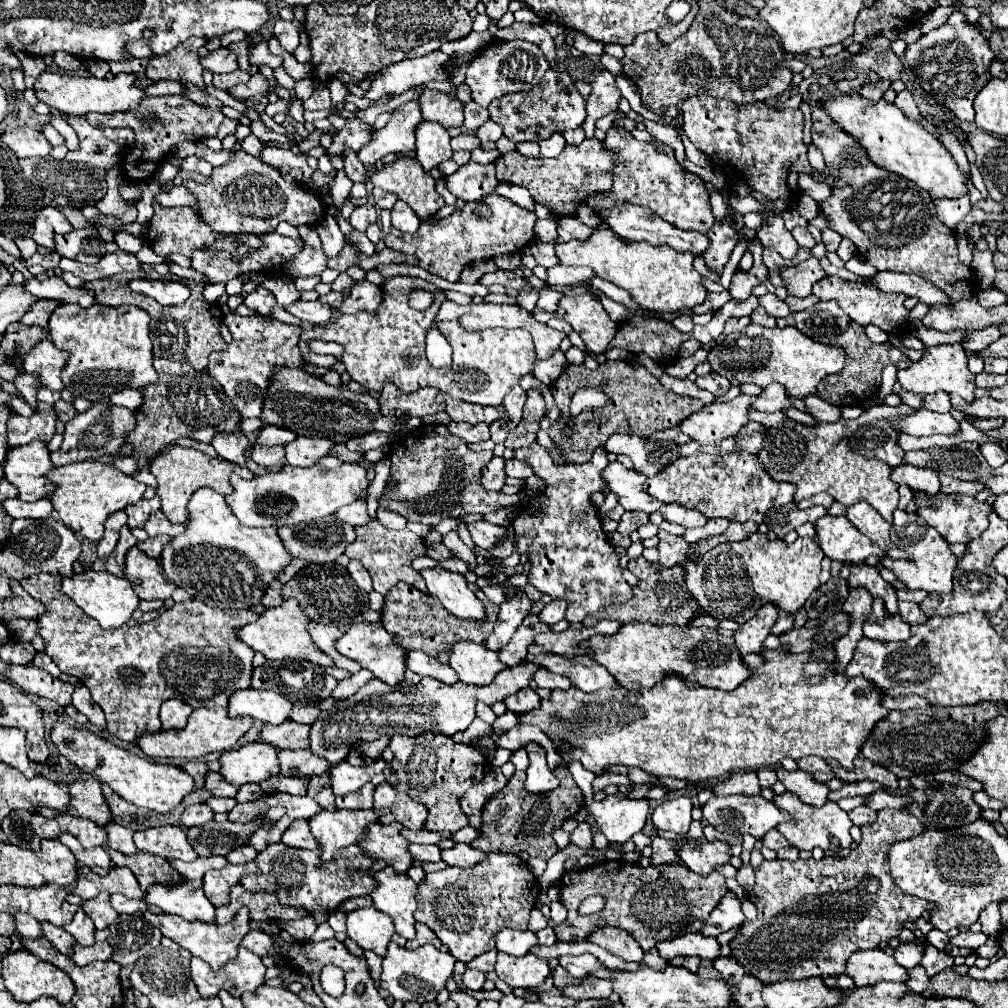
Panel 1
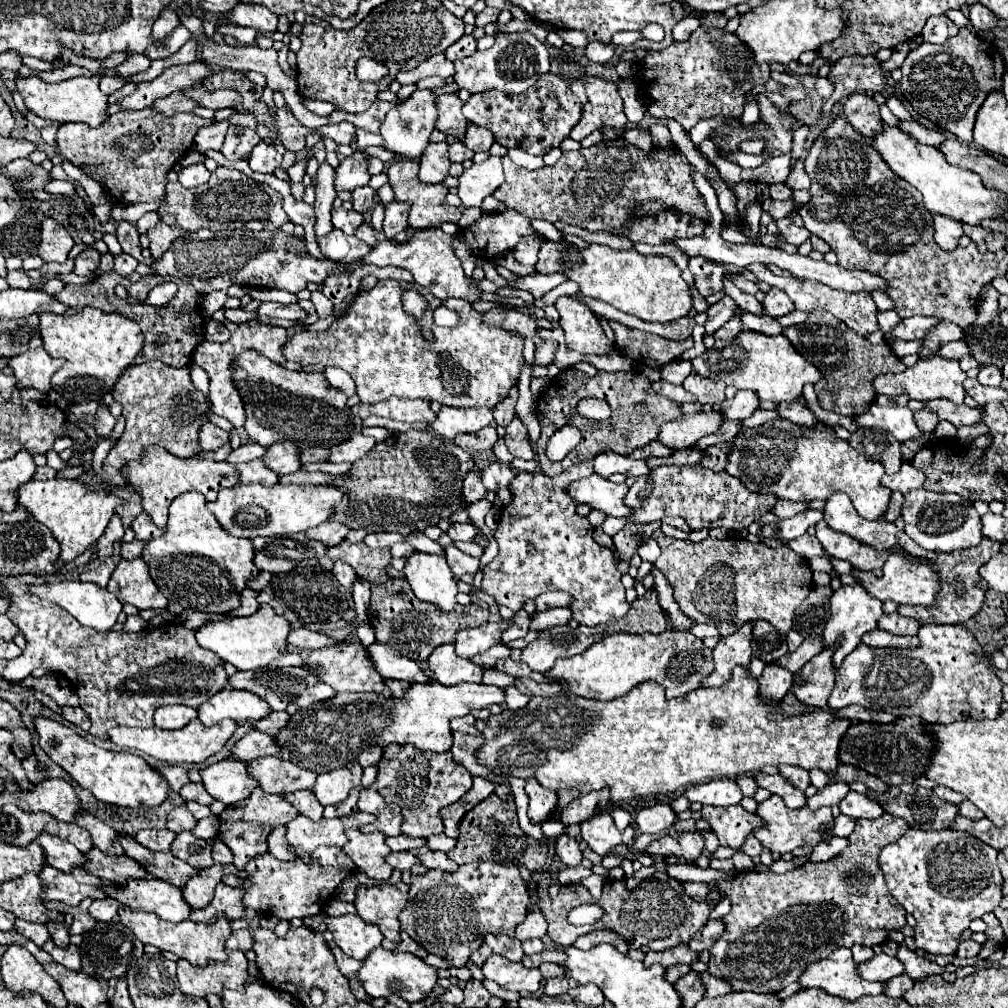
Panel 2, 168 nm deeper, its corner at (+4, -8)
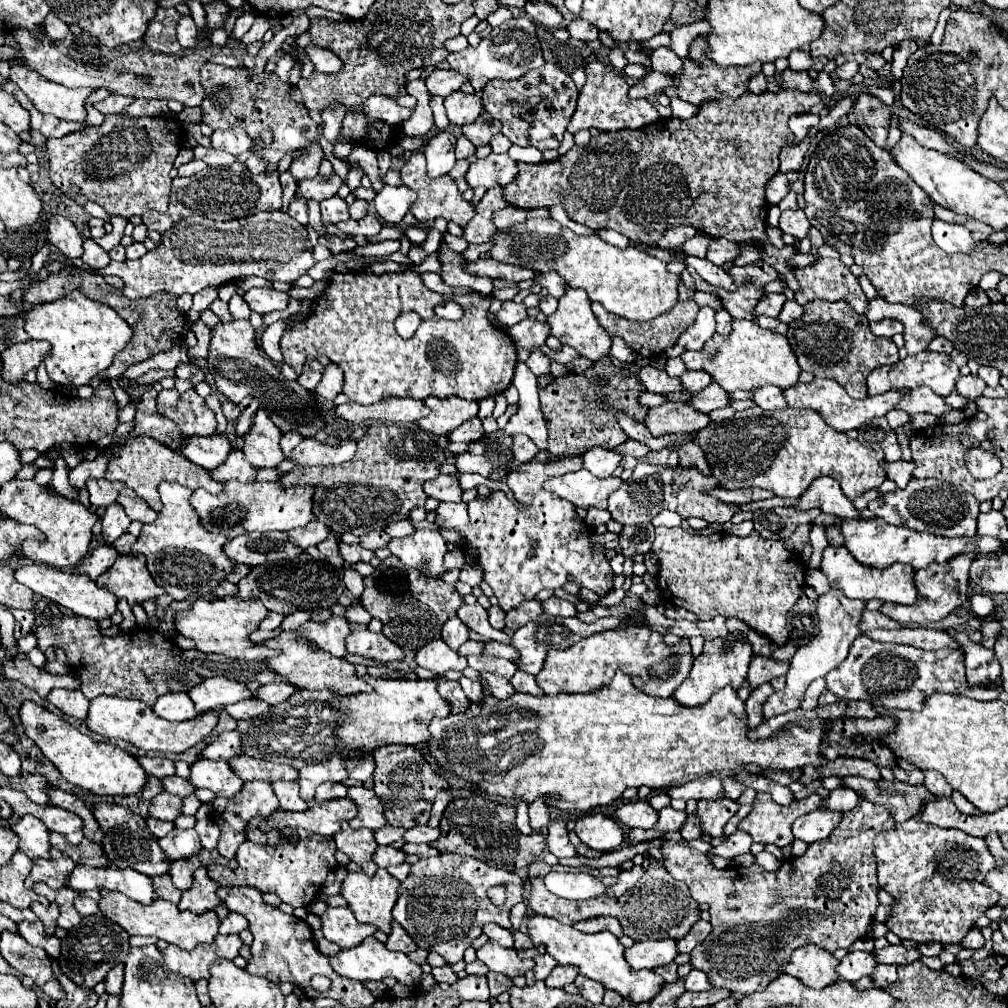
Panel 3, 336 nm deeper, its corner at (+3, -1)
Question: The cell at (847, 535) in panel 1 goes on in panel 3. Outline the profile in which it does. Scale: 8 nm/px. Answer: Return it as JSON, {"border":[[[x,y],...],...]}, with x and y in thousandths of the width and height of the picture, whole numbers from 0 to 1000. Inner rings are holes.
{"border":[[[849,515],[849,517],[837,517],[835,519],[835,531],[837,541],[855,557],[857,561],[871,561],[879,563],[885,559],[901,559],[909,566],[921,563],[923,559],[938,559],[948,551],[964,549],[964,551],[980,551],[980,549],[994,549],[998,547],[998,539],[988,533],[931,533],[923,529],[913,529],[907,525],[901,525],[897,521],[883,521],[875,515]]]}

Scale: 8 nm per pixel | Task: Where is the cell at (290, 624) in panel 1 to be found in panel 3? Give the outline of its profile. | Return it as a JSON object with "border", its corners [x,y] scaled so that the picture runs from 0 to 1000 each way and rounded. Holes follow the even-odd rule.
{"border":[[[220,592],[210,596],[194,594],[187,606],[177,606],[173,610],[173,622],[181,632],[190,634],[194,644],[200,648],[216,648],[242,656],[262,656],[264,652],[272,652],[272,644],[248,638],[246,628],[256,624],[256,618],[264,610],[266,604],[258,596],[234,596],[234,592]]]}

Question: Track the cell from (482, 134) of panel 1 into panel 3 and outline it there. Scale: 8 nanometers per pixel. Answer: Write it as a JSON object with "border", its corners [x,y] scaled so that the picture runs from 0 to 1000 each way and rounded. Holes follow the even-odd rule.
{"border":[[[478,112],[476,120],[470,120],[470,122],[458,126],[458,132],[460,132],[472,146],[484,144],[486,138],[488,138],[490,134],[494,134],[496,128],[498,128],[498,122],[496,122],[496,120],[492,120],[492,118],[482,118],[482,116],[484,116],[484,114]]]}

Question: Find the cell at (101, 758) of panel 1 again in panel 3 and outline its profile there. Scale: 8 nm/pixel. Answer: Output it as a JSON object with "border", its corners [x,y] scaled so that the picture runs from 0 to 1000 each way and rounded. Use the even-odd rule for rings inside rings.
{"border":[[[22,695],[20,703],[20,717],[24,721],[24,727],[38,739],[38,743],[44,747],[44,751],[54,757],[54,761],[62,767],[62,771],[81,781],[93,789],[105,791],[105,789],[133,789],[141,785],[145,777],[145,767],[135,751],[127,749],[123,743],[119,743],[113,737],[107,735],[93,735],[91,731],[79,727],[75,721],[71,721],[65,713],[54,709],[52,705],[40,701],[34,695]]]}

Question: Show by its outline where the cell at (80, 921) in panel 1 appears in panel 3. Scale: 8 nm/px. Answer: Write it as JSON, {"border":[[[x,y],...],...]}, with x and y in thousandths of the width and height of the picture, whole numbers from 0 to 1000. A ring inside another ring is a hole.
{"border":[[[34,894],[32,898],[30,898],[30,902],[36,906],[36,910],[44,916],[44,924],[48,926],[48,928],[54,928],[54,924],[56,924],[56,912],[58,912],[58,902],[54,900],[54,898],[48,898],[48,900],[44,900],[42,896],[38,896],[38,894]]]}

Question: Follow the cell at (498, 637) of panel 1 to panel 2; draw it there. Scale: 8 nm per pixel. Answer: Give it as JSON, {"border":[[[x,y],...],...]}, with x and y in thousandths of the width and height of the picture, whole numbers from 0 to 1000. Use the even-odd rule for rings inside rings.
{"border":[[[507,613],[503,615],[495,615],[495,617],[487,617],[483,621],[475,621],[475,623],[465,623],[465,625],[457,625],[453,629],[451,635],[451,645],[455,651],[467,653],[471,649],[477,649],[481,645],[485,645],[487,641],[497,637],[497,629],[501,623],[505,623],[509,619]]]}

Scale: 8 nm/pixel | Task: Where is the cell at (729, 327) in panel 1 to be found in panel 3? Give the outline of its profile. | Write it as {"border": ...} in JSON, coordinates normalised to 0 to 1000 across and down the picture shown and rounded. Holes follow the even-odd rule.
{"border":[[[716,307],[710,309],[710,330],[712,332],[722,332],[726,326],[726,314]]]}

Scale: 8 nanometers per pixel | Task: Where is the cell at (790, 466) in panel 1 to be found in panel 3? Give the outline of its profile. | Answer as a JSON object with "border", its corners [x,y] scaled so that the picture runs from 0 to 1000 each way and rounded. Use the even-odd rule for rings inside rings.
{"border":[[[744,404],[728,410],[726,416],[704,420],[700,426],[687,430],[700,449],[706,471],[716,485],[756,483],[770,493],[794,493],[808,473],[821,471],[829,475],[837,491],[845,497],[861,485],[869,485],[879,475],[877,455],[873,447],[861,445],[837,430],[823,426],[808,408],[772,406],[758,408]]]}

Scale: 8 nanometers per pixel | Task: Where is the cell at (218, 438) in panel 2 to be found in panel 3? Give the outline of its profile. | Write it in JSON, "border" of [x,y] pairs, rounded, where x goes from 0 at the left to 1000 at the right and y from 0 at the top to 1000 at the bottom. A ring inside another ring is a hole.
{"border":[[[161,386],[157,390],[157,410],[173,418],[185,434],[208,434],[214,426],[212,408],[192,386],[187,386],[183,390],[175,386]]]}

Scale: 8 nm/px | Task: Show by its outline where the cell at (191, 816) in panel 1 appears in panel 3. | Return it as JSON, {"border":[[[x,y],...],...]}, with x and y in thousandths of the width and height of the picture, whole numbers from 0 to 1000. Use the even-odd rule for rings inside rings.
{"border":[[[161,785],[151,793],[149,811],[163,813],[163,814],[173,814],[177,809],[181,809],[181,791],[171,789],[167,785]]]}

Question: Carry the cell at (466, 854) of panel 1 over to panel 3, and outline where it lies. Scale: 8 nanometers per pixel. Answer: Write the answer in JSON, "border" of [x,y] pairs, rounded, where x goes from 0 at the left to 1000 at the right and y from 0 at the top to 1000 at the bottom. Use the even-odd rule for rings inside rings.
{"border":[[[403,836],[403,838],[399,840],[399,844],[401,844],[401,846],[411,846],[411,848],[415,848],[417,852],[419,852],[419,850],[429,850],[429,848],[435,846],[435,844],[433,844],[431,840],[427,840],[427,838],[407,838],[407,836]]]}

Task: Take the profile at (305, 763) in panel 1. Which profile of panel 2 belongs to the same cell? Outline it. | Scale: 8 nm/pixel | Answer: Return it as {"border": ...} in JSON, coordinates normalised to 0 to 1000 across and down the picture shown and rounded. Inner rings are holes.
{"border":[[[275,750],[255,752],[247,760],[249,760],[249,766],[251,766],[251,772],[257,774],[257,780],[263,786],[287,788],[291,784],[309,782],[311,776],[314,774],[313,766],[297,762],[289,756],[275,752]]]}

